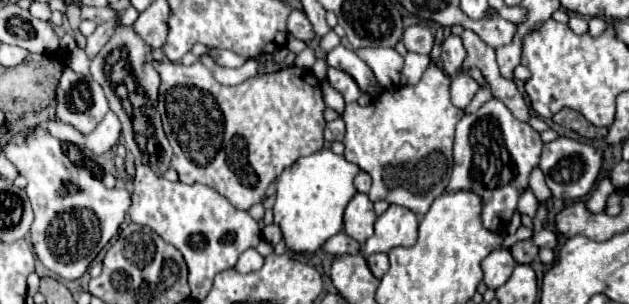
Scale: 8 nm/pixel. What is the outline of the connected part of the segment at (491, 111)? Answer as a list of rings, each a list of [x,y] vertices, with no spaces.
[[[490,98],[478,112],[464,114],[456,126],[454,170],[448,190],[470,190],[482,196],[484,226],[502,230],[516,212],[520,192],[528,188],[530,172],[540,164],[542,148],[544,142],[540,132],[536,132],[530,124],[516,120],[500,98]]]

